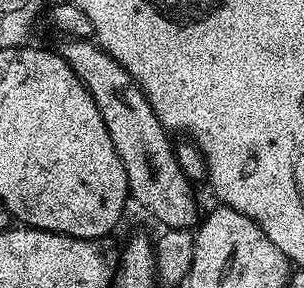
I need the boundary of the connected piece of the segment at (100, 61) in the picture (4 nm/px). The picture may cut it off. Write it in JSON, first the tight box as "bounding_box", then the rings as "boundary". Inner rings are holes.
{"bounding_box":[61,38,201,229],"boundary":[[[68,38],[61,47],[63,60],[77,73],[80,81],[87,86],[93,97],[109,137],[113,137],[113,149],[121,157],[127,174],[127,190],[164,228],[191,229],[200,222],[201,210],[195,200],[192,180],[187,178],[178,163],[176,148],[171,143],[172,136],[158,121],[149,105],[147,95],[128,75],[123,66],[118,65],[98,43],[91,39]]]}

